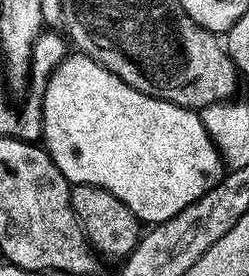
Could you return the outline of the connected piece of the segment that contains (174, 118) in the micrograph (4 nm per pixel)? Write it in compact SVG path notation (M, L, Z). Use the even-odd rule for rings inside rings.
M83 53L69 54L56 67L42 93L42 114L43 146L68 182L89 183L114 193L144 225L170 221L170 217L210 193L226 174L220 151L195 110L156 99L126 85L113 71Z

